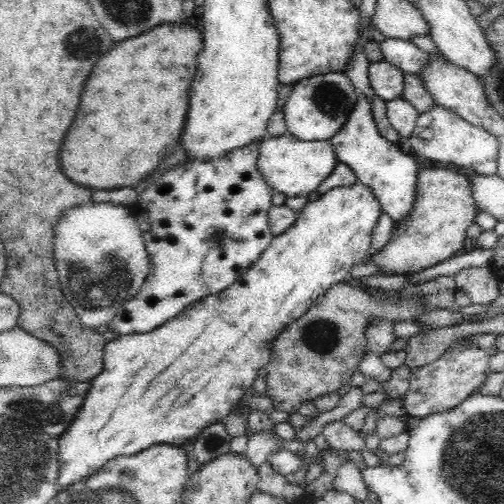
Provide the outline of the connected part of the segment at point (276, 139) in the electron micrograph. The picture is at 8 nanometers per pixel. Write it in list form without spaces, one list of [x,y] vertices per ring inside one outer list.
[[[286,131],[282,135],[267,136],[260,140],[256,165],[264,181],[273,188],[274,194],[282,193],[289,198],[292,196],[306,197],[310,192],[317,190],[320,182],[332,174],[338,161],[333,144],[329,140],[298,140],[293,134]]]

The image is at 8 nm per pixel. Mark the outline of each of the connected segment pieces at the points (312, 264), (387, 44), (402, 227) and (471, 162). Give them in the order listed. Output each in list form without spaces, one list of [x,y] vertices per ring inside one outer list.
[[[358,180],[352,186],[336,186],[330,192],[321,195],[320,198],[308,201],[302,210],[297,212],[294,224],[286,232],[275,236],[260,258],[243,275],[240,275],[234,284],[219,293],[218,300],[213,300],[213,297],[201,299],[200,302],[186,308],[176,318],[168,320],[162,327],[144,335],[125,335],[107,341],[104,350],[103,371],[90,381],[86,398],[82,400],[82,408],[76,412],[72,425],[58,438],[58,485],[60,488],[66,488],[75,482],[84,480],[92,473],[99,471],[104,464],[116,456],[132,456],[157,444],[171,444],[187,448],[206,431],[206,428],[221,423],[221,420],[234,410],[236,404],[241,404],[243,393],[251,388],[258,371],[265,368],[266,364],[270,362],[271,346],[276,337],[291,323],[301,318],[312,307],[312,304],[315,304],[315,301],[326,293],[328,288],[344,281],[351,274],[355,264],[360,264],[366,259],[366,254],[371,248],[373,230],[381,212],[381,206],[375,199],[374,193],[360,184]]]
[[[386,38],[380,42],[380,48],[384,60],[406,74],[418,75],[430,62],[429,53],[416,47],[410,40]]]
[[[444,168],[424,169],[417,174],[411,211],[392,231],[390,240],[371,258],[384,274],[408,276],[445,261],[469,246],[466,229],[478,212],[469,177]]]
[[[435,104],[428,112],[418,114],[416,126],[408,137],[411,142],[411,152],[422,158],[456,164],[479,175],[497,174],[497,160],[500,157],[498,139],[483,128],[472,126],[455,112],[448,111],[444,107]]]

